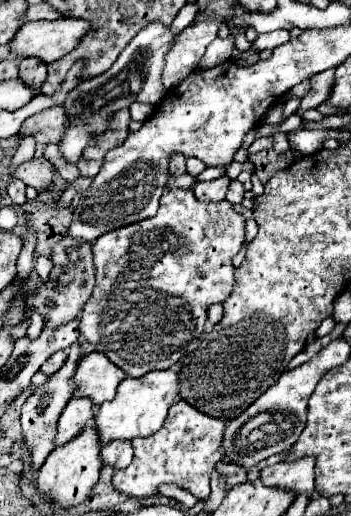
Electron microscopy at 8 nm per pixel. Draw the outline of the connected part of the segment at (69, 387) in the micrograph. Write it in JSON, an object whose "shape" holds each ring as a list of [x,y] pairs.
{"shape":[[[76,342],[76,344],[70,348],[70,354],[68,354],[66,364],[64,364],[56,374],[52,374],[52,376],[46,380],[46,384],[34,388],[32,396],[30,396],[30,398],[24,402],[24,406],[22,406],[22,416],[20,416],[20,420],[22,420],[24,442],[26,442],[26,446],[28,446],[30,452],[32,452],[32,462],[34,462],[34,468],[36,468],[36,470],[44,464],[46,456],[54,450],[56,422],[58,422],[58,418],[60,418],[64,406],[70,402],[70,398],[72,398],[72,394],[74,394],[74,390],[76,390],[76,384],[74,384],[72,378],[74,378],[74,372],[76,372],[78,362],[80,362],[84,356],[86,356],[86,352],[82,352],[82,342]]]}

